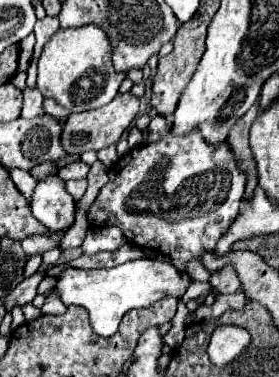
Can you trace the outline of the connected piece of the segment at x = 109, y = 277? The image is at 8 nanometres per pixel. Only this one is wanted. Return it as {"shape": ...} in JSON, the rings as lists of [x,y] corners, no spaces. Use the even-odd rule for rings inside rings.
{"shape":[[[134,259],[112,269],[74,269],[66,267],[50,293],[56,293],[66,307],[80,305],[90,313],[92,329],[100,337],[112,337],[118,331],[122,315],[136,307],[150,307],[162,297],[180,297],[190,285],[188,277],[180,277],[174,265],[158,259]]]}

